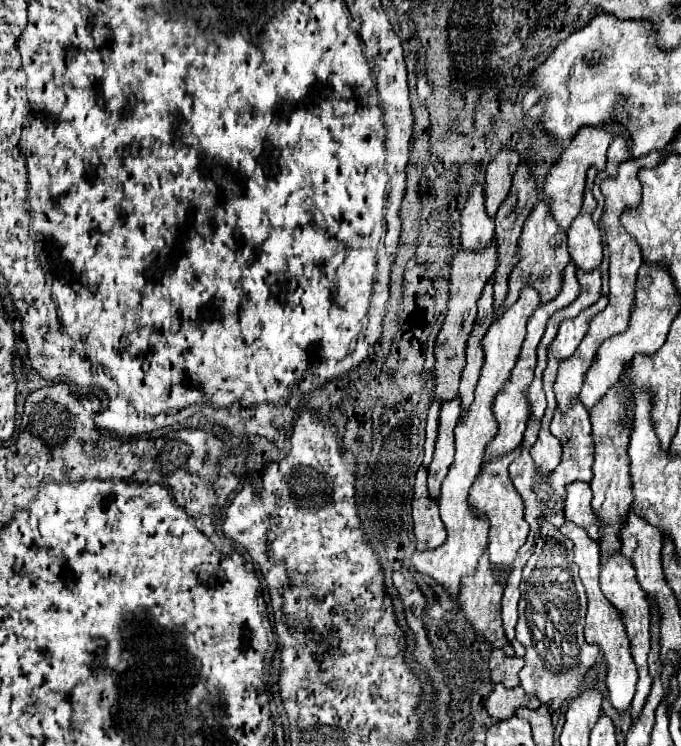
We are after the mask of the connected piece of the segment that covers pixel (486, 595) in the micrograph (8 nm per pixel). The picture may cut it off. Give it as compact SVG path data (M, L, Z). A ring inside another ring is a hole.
M484 551L484 555L480 557L480 563L476 567L476 573L470 577L464 577L460 581L460 595L458 601L464 609L466 619L470 621L470 625L474 627L476 633L480 633L486 641L490 641L494 647L504 649L506 655L514 655L512 645L508 645L508 639L504 635L504 627L502 627L502 619L500 619L500 607L502 607L502 591L504 585L500 583L500 579L496 579L496 575L492 573L492 565L488 563L488 551Z

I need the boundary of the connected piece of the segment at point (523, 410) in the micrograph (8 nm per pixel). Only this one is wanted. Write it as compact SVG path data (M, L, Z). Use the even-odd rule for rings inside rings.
M568 263L564 275L562 275L562 289L558 293L558 297L542 307L538 307L534 311L534 315L530 317L528 321L528 335L524 339L524 345L522 345L522 351L518 355L518 361L516 361L516 367L512 369L512 375L506 383L506 389L498 393L496 401L494 401L494 417L500 425L498 429L498 435L496 439L492 439L492 443L486 447L486 459L488 457L496 457L496 455L504 455L508 451L514 451L518 445L520 445L520 439L522 439L522 433L524 433L524 427L528 423L528 415L532 413L532 407L528 403L528 397L526 397L526 391L528 391L528 383L532 383L532 375L534 375L534 367L536 367L536 347L544 335L544 327L548 323L548 319L552 317L552 311L560 311L560 307L566 307L568 303L572 303L572 299L576 299L576 295L580 295L580 283L576 283L576 263Z

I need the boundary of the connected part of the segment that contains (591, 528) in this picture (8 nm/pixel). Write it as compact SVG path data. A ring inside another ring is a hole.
M572 483L568 485L566 489L566 507L564 507L564 513L566 513L566 519L568 521L574 521L578 523L580 527L584 527L590 535L590 539L594 541L600 541L600 523L596 523L596 515L592 515L592 489L588 483Z

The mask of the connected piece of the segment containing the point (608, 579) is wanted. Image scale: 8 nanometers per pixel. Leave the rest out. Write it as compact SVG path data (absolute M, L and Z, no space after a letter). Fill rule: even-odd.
M616 551L616 555L610 555L608 559L600 561L600 587L602 593L614 603L614 607L622 613L624 617L624 625L630 637L630 645L632 645L632 655L634 661L638 665L638 685L636 685L636 695L632 699L632 707L630 707L630 715L632 719L636 719L640 715L640 707L644 707L644 701L650 693L650 685L652 685L652 677L648 673L648 653L650 653L650 603L648 603L648 595L644 595L644 589L640 587L640 583L636 583L636 569L632 567L632 563L628 563L628 559L624 559L624 555L620 555L620 551Z

